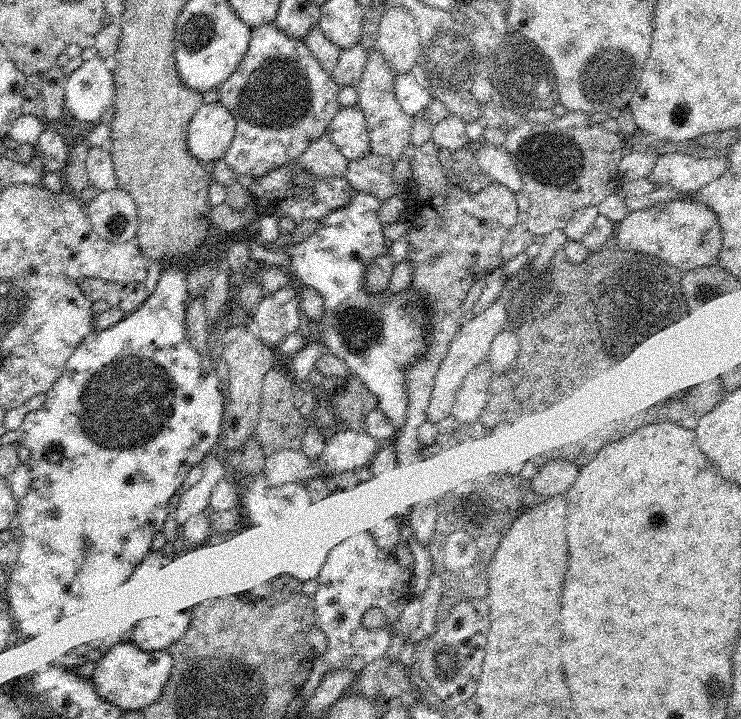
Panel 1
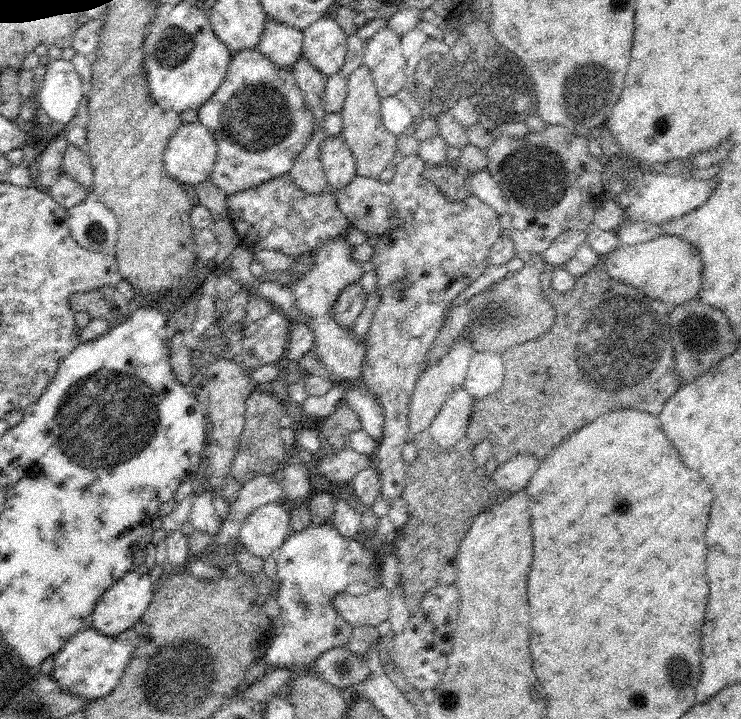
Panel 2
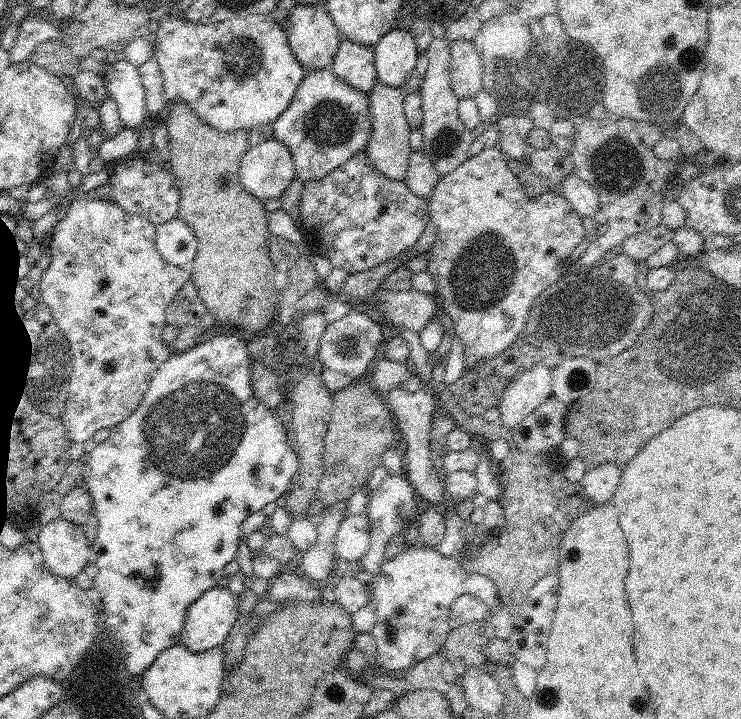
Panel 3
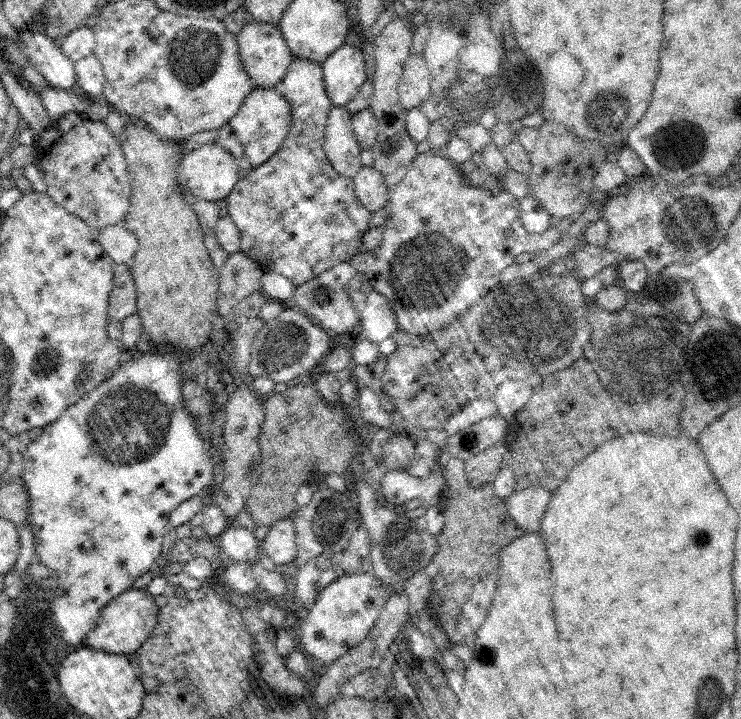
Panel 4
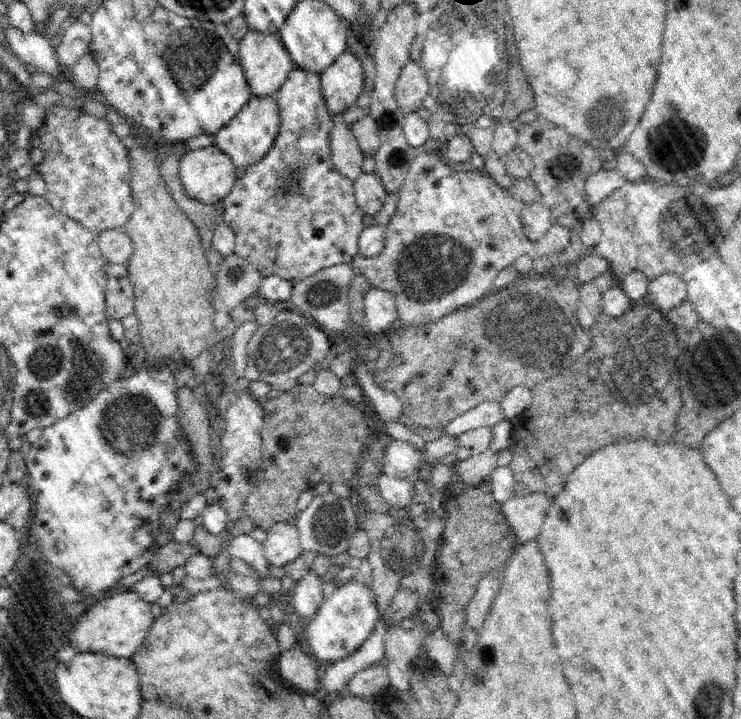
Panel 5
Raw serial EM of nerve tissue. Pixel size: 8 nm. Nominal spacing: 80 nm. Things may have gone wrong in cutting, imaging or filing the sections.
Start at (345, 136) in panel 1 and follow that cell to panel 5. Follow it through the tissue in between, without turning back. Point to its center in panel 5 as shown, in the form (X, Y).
(369, 191)

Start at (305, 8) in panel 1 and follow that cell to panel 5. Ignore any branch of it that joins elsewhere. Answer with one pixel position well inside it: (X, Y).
(293, 214)

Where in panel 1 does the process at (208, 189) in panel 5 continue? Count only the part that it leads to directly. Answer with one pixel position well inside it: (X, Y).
(211, 134)

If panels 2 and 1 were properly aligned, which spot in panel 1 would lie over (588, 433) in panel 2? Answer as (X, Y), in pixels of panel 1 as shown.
(623, 450)

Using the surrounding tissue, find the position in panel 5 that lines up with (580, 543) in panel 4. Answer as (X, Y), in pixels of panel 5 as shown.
(580, 543)

